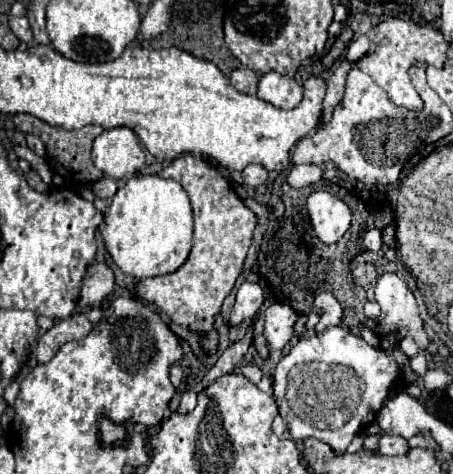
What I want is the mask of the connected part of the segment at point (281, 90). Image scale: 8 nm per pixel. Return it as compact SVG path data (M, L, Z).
M268 71L258 81L258 93L260 99L272 103L280 109L292 109L302 101L302 87L286 75L280 75L276 71Z

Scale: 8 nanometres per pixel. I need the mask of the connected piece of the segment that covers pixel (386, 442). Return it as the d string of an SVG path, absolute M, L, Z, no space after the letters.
M382 435L378 449L382 455L404 455L404 453L408 453L410 447L408 447L408 441L404 437Z

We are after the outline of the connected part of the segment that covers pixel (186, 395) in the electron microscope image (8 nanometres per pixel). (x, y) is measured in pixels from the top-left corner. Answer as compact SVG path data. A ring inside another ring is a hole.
M186 389L186 391L182 393L180 407L178 407L178 413L186 415L186 413L190 413L194 407L196 407L196 393L194 393L192 389Z

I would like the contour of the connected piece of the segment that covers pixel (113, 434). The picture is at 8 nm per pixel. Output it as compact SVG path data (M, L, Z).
M102 419L100 421L100 439L104 445L116 445L126 439L126 425L116 425L114 421Z

